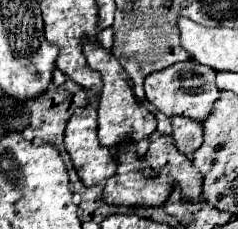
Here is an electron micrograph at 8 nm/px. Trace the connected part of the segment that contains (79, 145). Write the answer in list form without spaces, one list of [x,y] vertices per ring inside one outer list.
[[[77,107],[73,115],[67,121],[65,129],[65,149],[71,155],[71,161],[75,165],[75,171],[83,185],[91,187],[97,183],[103,183],[117,171],[117,159],[111,147],[103,147],[97,137],[97,113],[91,107]]]

